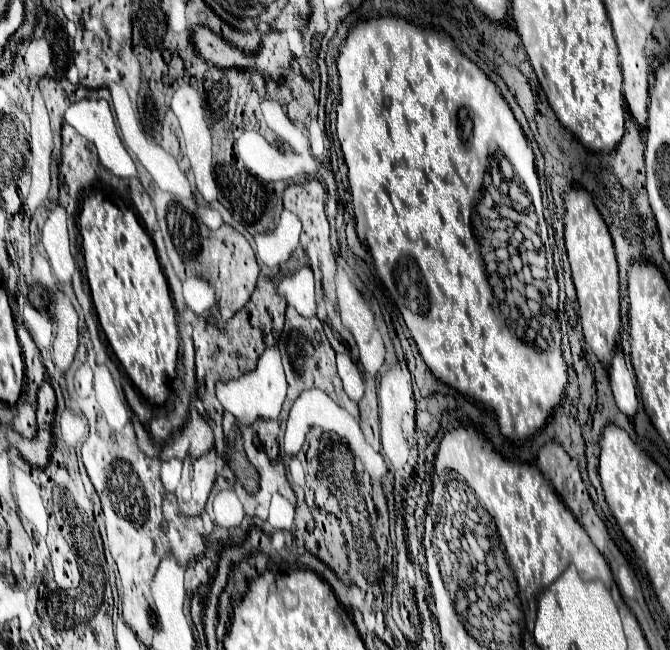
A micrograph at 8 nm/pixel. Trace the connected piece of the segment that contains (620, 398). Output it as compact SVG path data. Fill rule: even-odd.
M622 350L614 352L614 360L612 360L608 372L610 372L610 384L612 384L612 392L614 392L618 408L628 418L632 418L636 414L636 408L638 408L636 384L634 384L634 374L626 368Z

